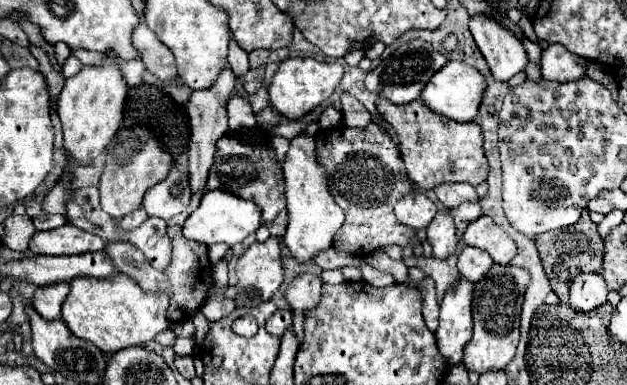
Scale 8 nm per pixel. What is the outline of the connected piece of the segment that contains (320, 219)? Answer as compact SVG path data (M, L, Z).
M301 132L290 141L289 150L283 164L285 180L287 180L287 212L289 224L285 232L285 244L291 254L301 262L313 262L319 252L325 252L333 244L333 236L343 226L345 214L335 204L333 196L327 190L327 174L319 168L315 154L315 140Z

